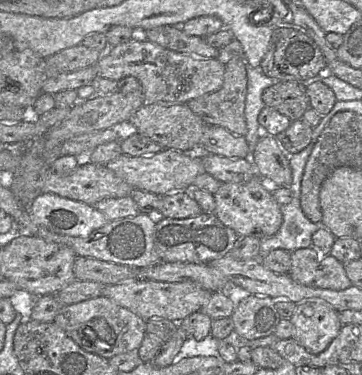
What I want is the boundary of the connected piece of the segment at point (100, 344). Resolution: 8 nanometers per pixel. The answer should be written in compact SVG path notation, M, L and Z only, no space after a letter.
M101 295L97 298L63 306L53 322L61 327L84 351L110 359L118 354L137 352L147 333L147 321Z

